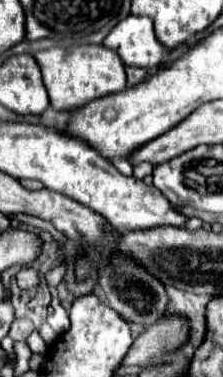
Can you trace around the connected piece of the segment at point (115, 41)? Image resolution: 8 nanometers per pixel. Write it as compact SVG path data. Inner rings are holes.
M128 16L104 38L104 46L118 52L126 66L156 68L162 64L168 48L158 42L154 24L146 16Z

